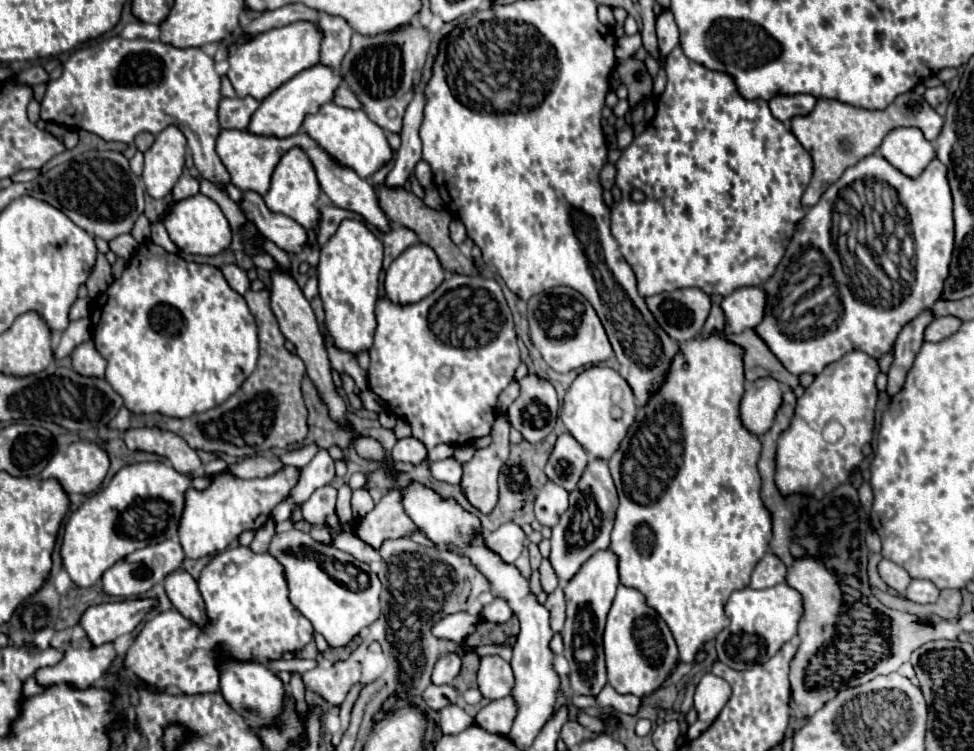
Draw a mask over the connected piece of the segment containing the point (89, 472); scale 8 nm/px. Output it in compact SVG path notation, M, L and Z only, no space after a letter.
M74 442L58 452L42 470L42 478L56 478L68 494L94 492L110 468L110 458L104 448L94 442Z

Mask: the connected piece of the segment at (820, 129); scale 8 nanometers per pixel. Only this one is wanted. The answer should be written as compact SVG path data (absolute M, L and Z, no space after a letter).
M914 90L898 96L884 110L866 110L838 100L820 98L816 108L808 116L792 118L794 136L814 160L814 176L802 196L802 204L806 208L814 206L820 200L822 192L826 192L826 186L834 184L834 180L838 180L848 166L854 166L858 160L874 154L880 148L884 136L894 128L902 128L902 126L920 128L924 132L924 138L932 142L940 134L942 124L944 124L942 116L924 100L924 96L916 94Z

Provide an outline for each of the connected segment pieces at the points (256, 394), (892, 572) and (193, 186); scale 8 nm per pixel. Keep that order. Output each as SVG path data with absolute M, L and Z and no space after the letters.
M248 290L244 294L248 308L258 324L260 338L260 358L256 370L244 380L240 390L222 402L220 406L206 410L202 414L194 414L190 418L170 418L162 414L134 414L128 408L120 408L116 418L110 422L110 428L128 430L142 426L156 426L160 430L170 430L182 436L190 448L204 452L224 452L230 456L258 456L270 448L288 448L294 444L302 444L308 436L308 410L302 396L302 376L304 364L298 356L290 354L284 344L286 338L278 328L278 320L274 320L274 312L270 312L270 292Z
M882 558L880 564L878 564L878 572L880 572L882 580L884 580L892 590L896 590L898 594L904 594L906 588L910 586L910 582L912 582L910 574L908 574L902 566L898 566L898 564L890 562L890 560L884 560L884 558Z
M182 176L180 180L178 180L178 184L174 186L174 190L172 190L172 200L176 202L176 200L182 200L182 198L188 198L188 196L194 196L194 194L198 194L200 192L200 180L198 178L186 178L186 176Z

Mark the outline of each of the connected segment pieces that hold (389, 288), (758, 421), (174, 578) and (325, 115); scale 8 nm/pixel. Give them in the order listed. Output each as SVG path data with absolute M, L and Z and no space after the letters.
M414 244L410 248L406 248L386 270L384 276L384 290L386 290L386 298L390 298L396 304L412 304L412 302L420 302L422 298L426 298L428 294L432 294L444 280L444 268L436 256L436 252L426 246L426 244Z
M762 378L746 384L740 404L742 424L756 436L770 430L774 416L782 406L782 388L774 378Z
M176 570L170 576L166 576L164 588L170 602L182 616L198 624L198 628L206 628L206 606L202 594L198 592L196 580L188 572Z
M328 102L316 114L306 116L302 128L332 158L336 158L342 166L352 168L360 178L372 176L380 166L384 166L394 156L394 150L386 140L386 132L378 124L374 124L364 110L350 110L350 108L336 106L334 102Z

